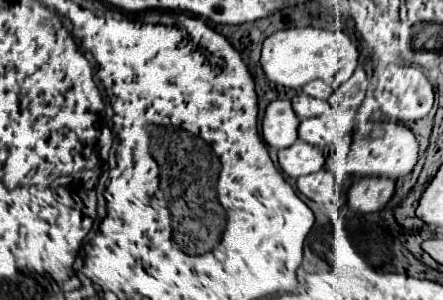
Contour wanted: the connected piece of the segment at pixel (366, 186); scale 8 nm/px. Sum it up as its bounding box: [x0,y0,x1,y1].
[347,179,393,213]

